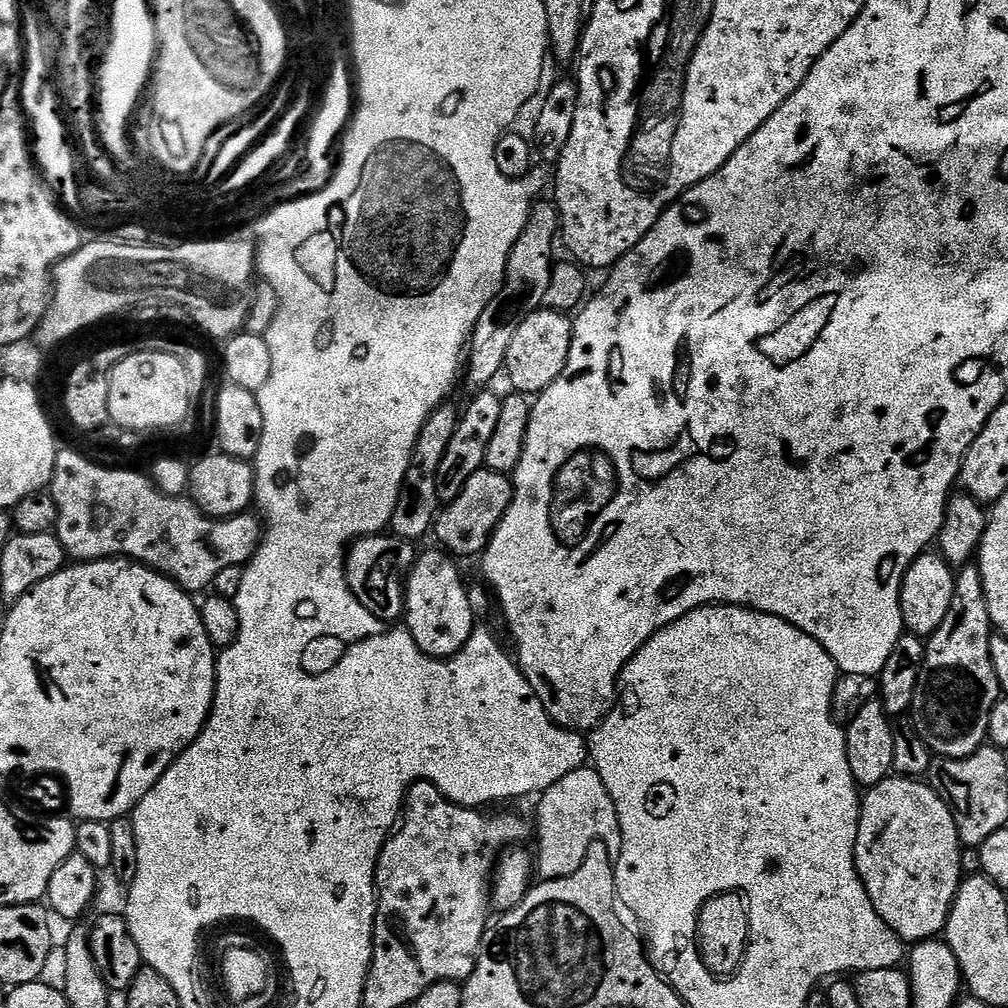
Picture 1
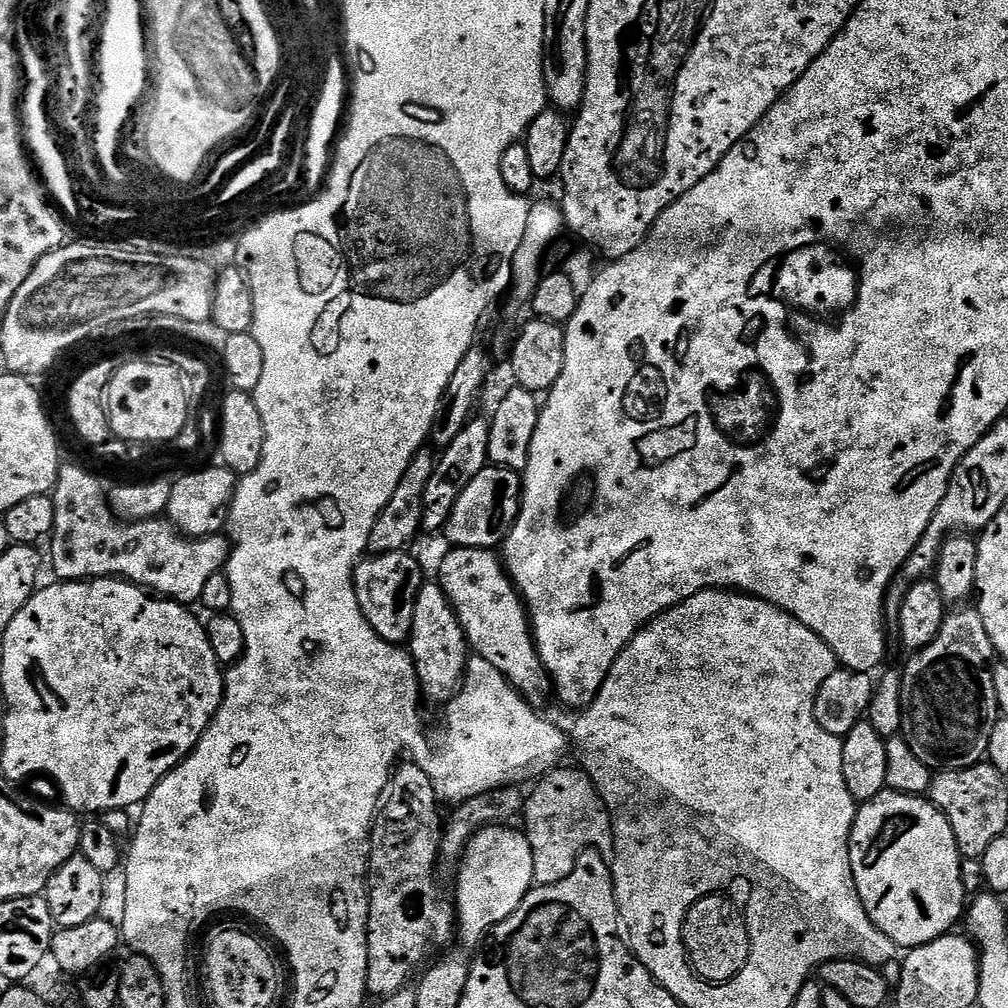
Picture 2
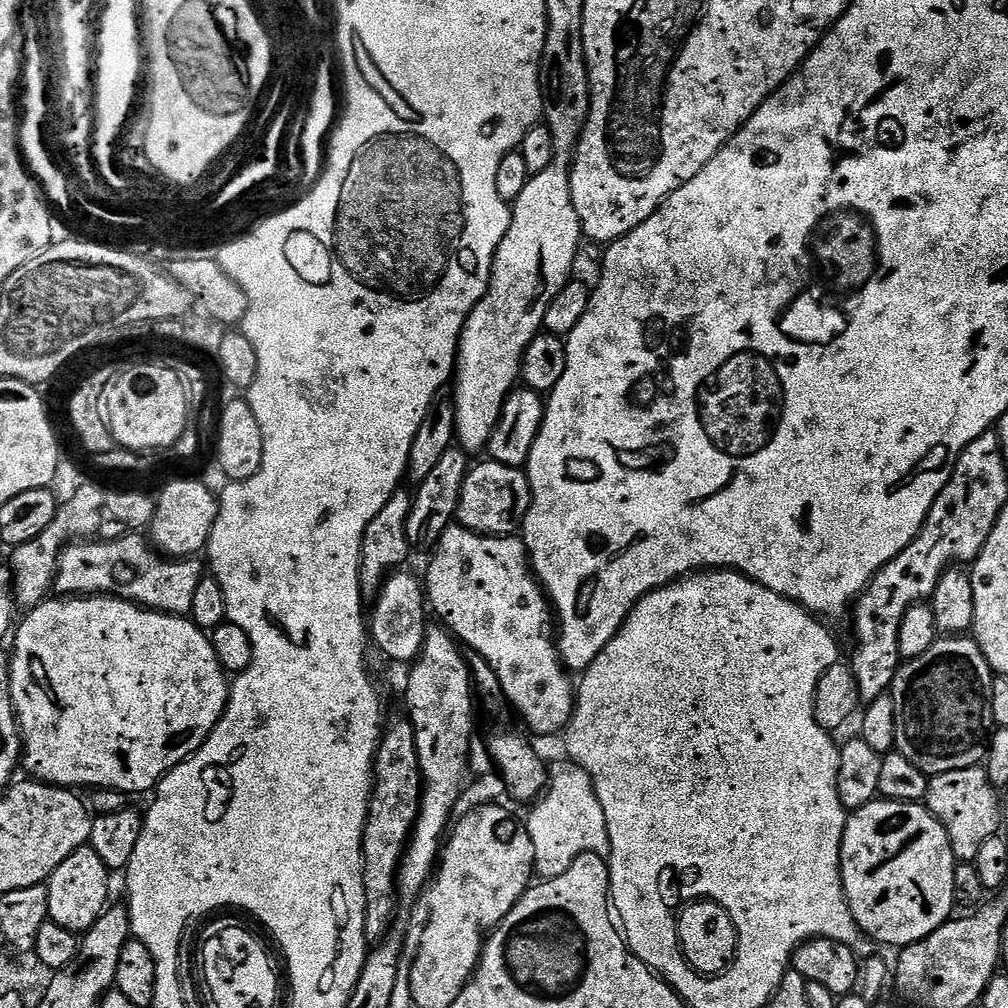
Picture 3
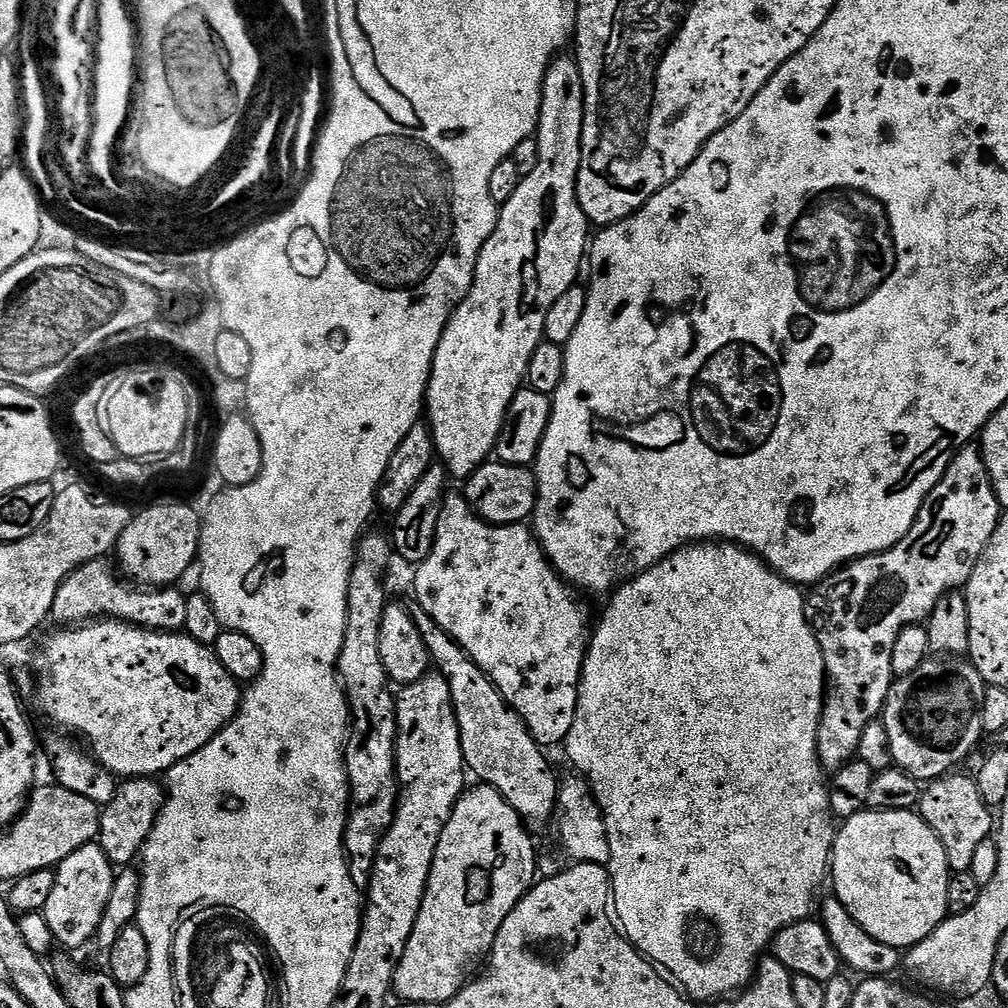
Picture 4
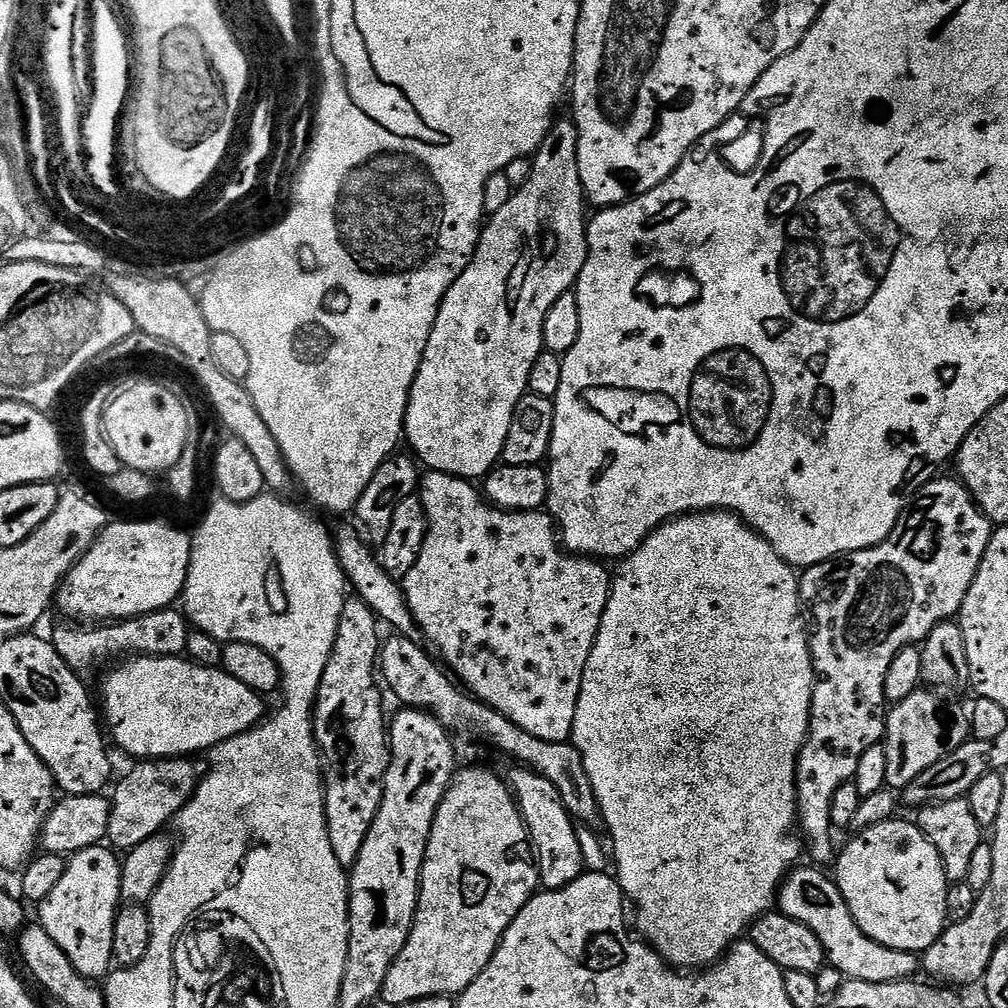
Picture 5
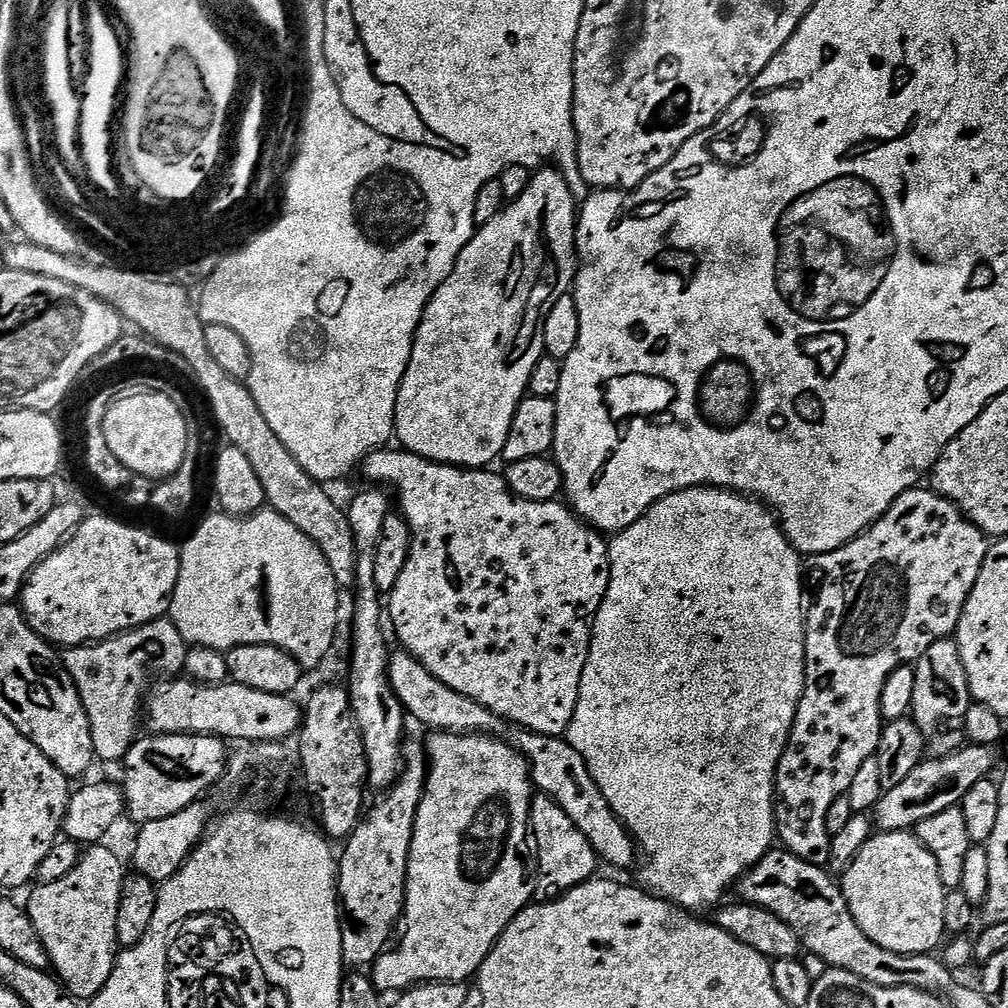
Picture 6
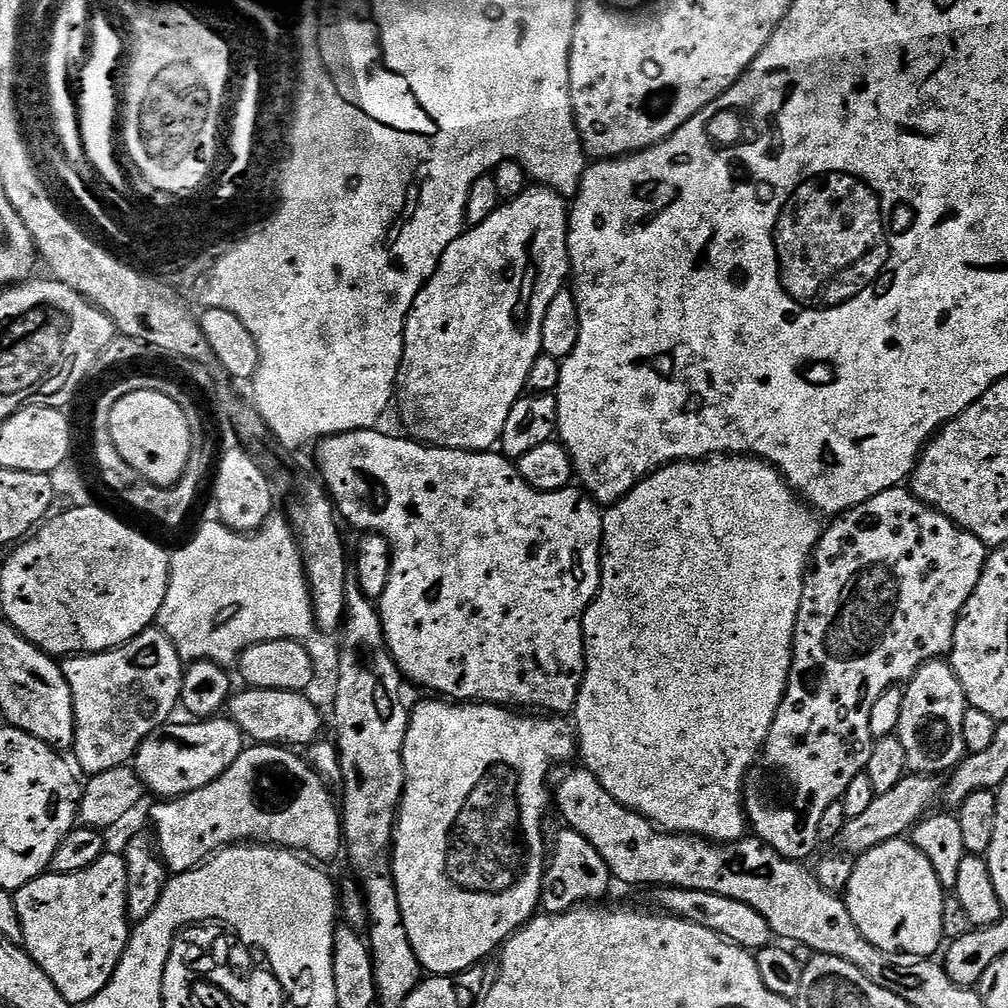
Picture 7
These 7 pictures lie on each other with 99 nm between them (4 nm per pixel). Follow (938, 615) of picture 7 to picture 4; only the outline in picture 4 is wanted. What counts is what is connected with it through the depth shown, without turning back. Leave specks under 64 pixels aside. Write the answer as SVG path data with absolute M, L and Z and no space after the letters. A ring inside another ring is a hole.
M966 447L956 453L938 486L930 490L924 505L918 510L914 526L910 526L902 542L885 552L852 561L829 574L807 593L806 611L824 659L826 691L818 726L818 754L821 764L829 773L835 774L843 764L856 756L858 742L862 742L866 726L870 726L870 722L877 720L884 711L894 683L892 659L898 634L902 634L902 630L911 624L923 625L934 606L938 606L940 598L967 585L974 566L978 566L978 558L982 558L994 530L1000 525L1001 515L1000 503L984 465L984 455L979 447Z

